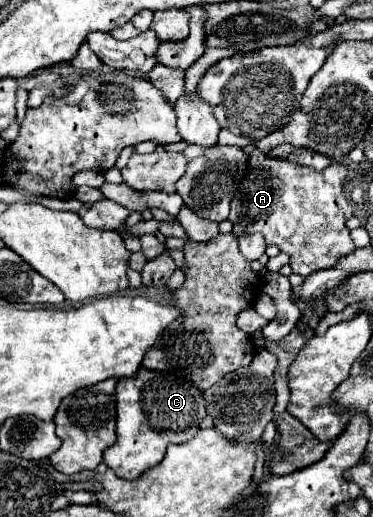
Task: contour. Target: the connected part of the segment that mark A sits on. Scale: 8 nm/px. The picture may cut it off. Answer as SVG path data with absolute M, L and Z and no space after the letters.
M254 149L232 199L232 233L238 237L260 231L266 243L274 243L280 251L290 255L292 271L302 277L308 277L318 269L334 267L340 257L350 255L350 251L356 249L350 231L346 229L346 221L354 215L354 205L344 195L346 175L348 165L342 163L332 163L326 169L316 171Z

